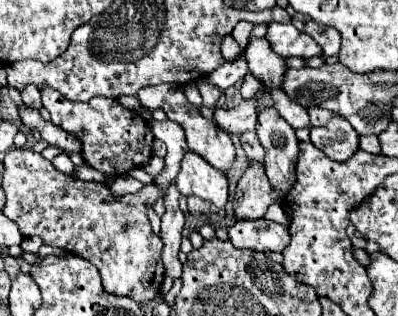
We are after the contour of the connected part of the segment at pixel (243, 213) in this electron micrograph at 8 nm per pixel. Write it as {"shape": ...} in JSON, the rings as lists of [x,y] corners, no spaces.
{"shape":[[[251,163],[235,191],[233,201],[235,219],[237,221],[259,219],[259,215],[265,215],[269,205],[273,205],[277,199],[279,197],[273,191],[263,167],[259,163]]]}

